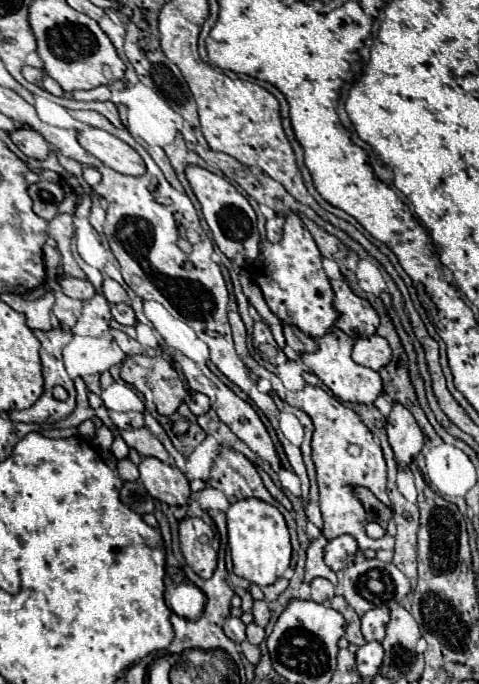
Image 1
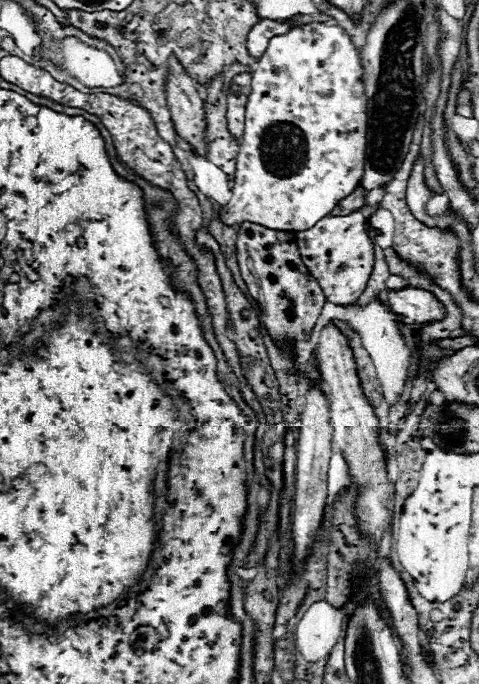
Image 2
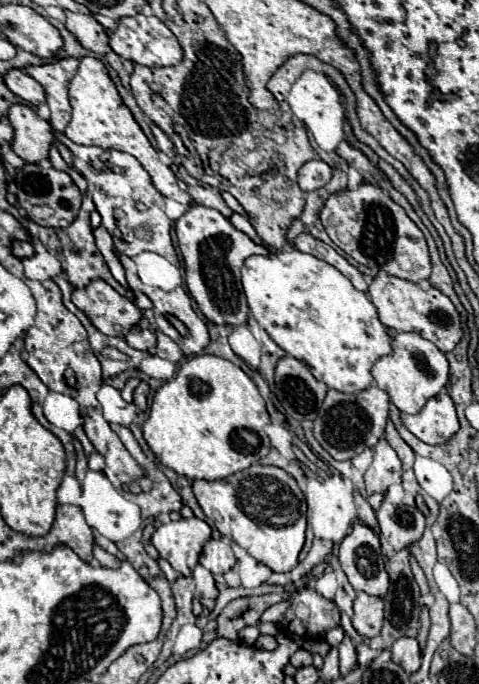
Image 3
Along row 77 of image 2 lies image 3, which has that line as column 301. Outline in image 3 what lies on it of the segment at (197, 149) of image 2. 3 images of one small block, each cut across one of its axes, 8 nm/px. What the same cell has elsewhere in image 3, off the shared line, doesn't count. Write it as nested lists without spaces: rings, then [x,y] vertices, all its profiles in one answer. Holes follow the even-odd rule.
[[[314,158],[300,168],[298,186],[304,192],[310,192],[310,190],[318,190],[318,188],[326,186],[330,182],[330,178],[332,178],[332,168],[324,160]]]

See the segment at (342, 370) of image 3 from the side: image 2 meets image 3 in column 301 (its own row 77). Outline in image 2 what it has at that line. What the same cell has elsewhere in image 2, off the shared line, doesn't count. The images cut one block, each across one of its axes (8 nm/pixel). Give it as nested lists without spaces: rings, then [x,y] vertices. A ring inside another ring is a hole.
[[[322,22],[312,24],[300,24],[290,28],[286,34],[274,36],[266,48],[266,52],[258,58],[256,70],[252,72],[252,92],[246,102],[246,120],[244,120],[244,134],[240,138],[240,152],[236,158],[236,176],[232,186],[232,198],[230,202],[220,210],[220,220],[226,226],[238,226],[242,222],[252,222],[266,226],[270,230],[306,230],[306,226],[314,226],[318,218],[324,218],[334,210],[334,206],[352,194],[364,174],[364,158],[366,158],[366,96],[364,96],[364,84],[362,84],[362,64],[360,64],[360,52],[352,46],[348,34],[340,26],[328,26]]]

